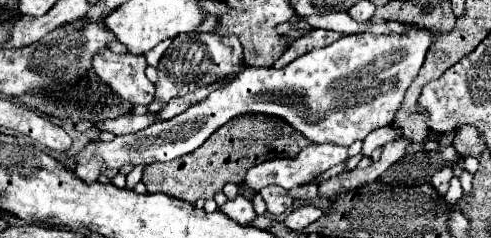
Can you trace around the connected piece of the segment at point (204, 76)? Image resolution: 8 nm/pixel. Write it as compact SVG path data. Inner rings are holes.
M187 32L173 38L171 46L165 50L163 58L157 64L157 82L155 82L155 98L149 104L149 112L159 112L171 98L185 96L199 86L213 84L217 80L235 76L241 70L243 46L237 36L219 36L219 34L203 34L203 32Z

